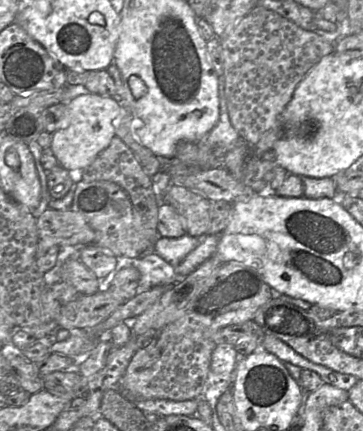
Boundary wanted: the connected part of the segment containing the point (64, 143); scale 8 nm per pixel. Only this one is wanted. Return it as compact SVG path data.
M90 92L76 96L66 104L69 125L52 133L50 148L59 166L67 170L84 169L116 136L116 122L125 108L113 97Z

